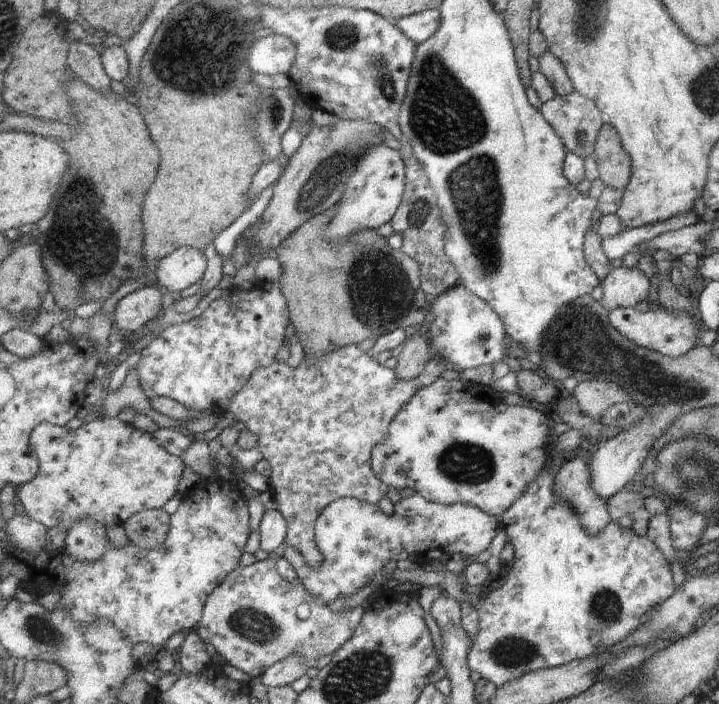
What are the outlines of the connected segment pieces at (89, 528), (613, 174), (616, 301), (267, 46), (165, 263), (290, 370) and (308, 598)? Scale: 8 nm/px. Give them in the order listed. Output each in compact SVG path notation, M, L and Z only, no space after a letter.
M95 519L76 522L65 538L64 550L83 563L101 560L111 546L108 530Z
M606 120L597 133L592 155L596 162L598 179L604 186L622 191L631 180L631 156L624 149L617 133Z
M636 266L612 268L599 284L602 289L599 302L606 311L631 308L641 300L647 300L648 278Z
M274 33L257 39L249 52L249 64L254 72L267 74L289 74L296 63L298 48L292 38Z
M181 247L173 254L156 262L157 281L169 298L181 290L201 282L208 269L208 258L203 251Z
M349 345L322 359L318 359L317 363L309 364L305 360L301 366L292 367L289 366L288 363L275 362L271 366L257 368L256 372L252 374L248 385L236 394L228 410L231 411L238 420L245 422L249 431L257 435L257 446L255 446L255 448L261 452L262 458L270 464L270 482L272 483L273 492L278 497L278 510L281 511L281 514L283 514L288 524L286 544L298 548L305 555L307 562L312 567L319 568L323 560L323 555L316 543L316 524L318 518L332 502L343 497L353 497L377 504L377 502L389 492L389 485L385 484L385 482L376 475L376 471L373 470L372 450L375 449L377 445L380 445L380 442L384 441L384 438L388 436L388 430L392 424L392 420L400 413L403 406L407 405L417 393L418 386L416 385L416 379L400 379L395 370L379 364L377 359L374 359L368 352L363 352L358 345Z
M263 559L254 565L241 565L212 592L204 606L204 616L195 632L204 640L211 643L216 652L225 658L226 662L239 670L251 675L261 676L276 662L293 655L304 656L313 664L321 656L334 654L353 638L356 628L360 625L365 612L371 608L371 603L353 609L331 612L326 605L301 584L288 583L279 572L273 559Z

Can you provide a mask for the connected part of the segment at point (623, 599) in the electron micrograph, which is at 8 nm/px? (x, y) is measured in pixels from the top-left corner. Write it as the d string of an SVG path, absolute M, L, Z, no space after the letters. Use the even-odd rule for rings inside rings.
M549 465L540 472L540 475L528 486L523 496L516 500L516 503L504 515L499 517L500 524L506 531L507 538L514 546L515 559L510 570L506 570L505 582L492 593L483 597L483 604L478 611L479 632L475 637L470 653L468 654L468 665L473 672L477 672L481 678L487 679L495 684L496 688L508 685L508 682L515 681L524 676L541 669L559 668L560 666L572 663L576 660L583 660L593 657L593 654L601 654L611 647L624 641L635 629L642 627L650 620L650 615L664 600L667 600L674 592L673 581L669 563L664 556L655 548L655 545L645 535L637 535L630 528L620 527L616 521L609 521L608 525L596 535L587 534L579 515L572 509L572 504L567 503L556 494L555 474L558 469ZM591 633L600 633L599 641L591 644Z

